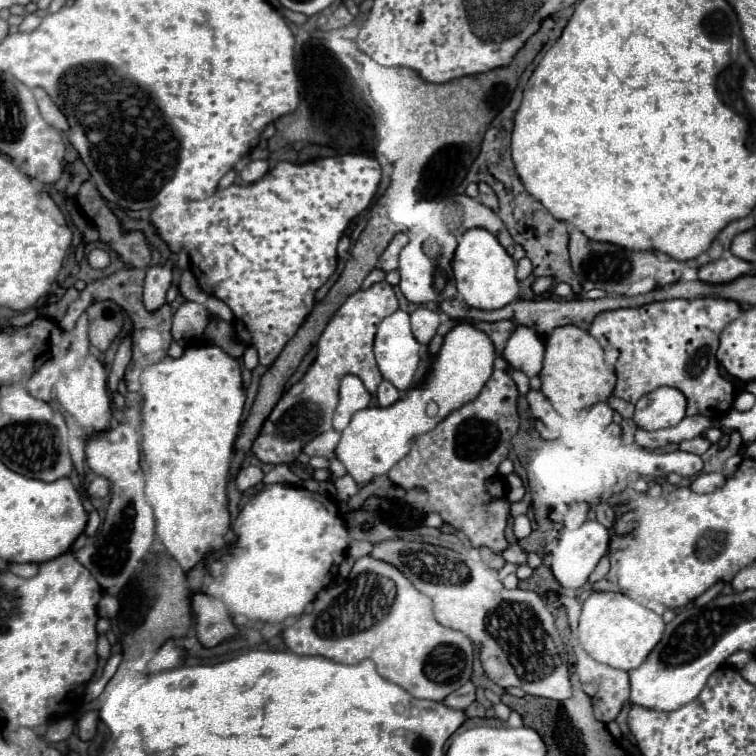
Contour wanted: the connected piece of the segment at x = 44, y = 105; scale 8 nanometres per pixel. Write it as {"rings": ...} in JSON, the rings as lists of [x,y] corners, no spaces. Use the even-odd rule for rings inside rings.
{"rings":[[[34,89],[34,97],[36,97],[36,103],[40,107],[40,115],[44,117],[46,123],[50,123],[52,127],[60,129],[60,131],[68,131],[68,123],[66,123],[66,117],[60,113],[60,109],[52,103],[52,99],[48,97],[48,93],[44,89]]]}

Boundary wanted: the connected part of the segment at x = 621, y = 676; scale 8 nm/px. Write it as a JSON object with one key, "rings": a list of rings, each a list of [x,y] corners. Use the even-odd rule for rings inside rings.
{"rings":[[[580,645],[574,647],[576,669],[584,693],[592,701],[592,709],[598,721],[608,725],[618,717],[630,695],[628,673],[594,661]]]}

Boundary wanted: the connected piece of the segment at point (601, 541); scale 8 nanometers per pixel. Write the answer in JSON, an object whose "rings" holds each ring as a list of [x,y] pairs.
{"rings":[[[586,521],[580,529],[568,531],[558,539],[556,549],[550,553],[550,569],[556,581],[562,585],[562,589],[582,589],[586,585],[590,573],[594,571],[598,561],[606,555],[608,541],[610,541],[610,533],[598,521]]]}

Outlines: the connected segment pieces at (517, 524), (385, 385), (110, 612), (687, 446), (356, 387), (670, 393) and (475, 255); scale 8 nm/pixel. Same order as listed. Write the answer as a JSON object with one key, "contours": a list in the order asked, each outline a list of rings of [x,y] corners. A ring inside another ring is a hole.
{"contours":[[[[526,515],[514,517],[514,535],[516,535],[516,539],[528,537],[530,531],[532,531],[532,527],[530,527],[530,519]]],[[[382,381],[380,385],[378,385],[378,391],[376,391],[376,397],[378,397],[378,403],[380,403],[380,407],[390,407],[398,397],[400,397],[400,391],[392,385],[392,383],[388,383],[388,381]]],[[[104,595],[98,603],[98,615],[106,619],[114,619],[118,615],[118,599],[112,595]]],[[[696,437],[696,439],[682,441],[682,443],[680,443],[680,449],[682,449],[682,451],[694,453],[694,455],[702,455],[708,447],[710,447],[710,441],[706,441],[704,437]]],[[[346,375],[340,383],[340,403],[334,413],[334,429],[342,431],[352,415],[370,403],[370,393],[366,391],[364,383],[356,375]]],[[[658,387],[636,403],[632,419],[640,429],[656,431],[678,425],[684,419],[684,409],[686,397],[678,389]]],[[[470,229],[460,237],[452,259],[452,271],[456,277],[456,289],[470,307],[500,309],[518,297],[520,285],[516,279],[514,261],[498,243],[498,239],[490,235],[490,231]]]]}

